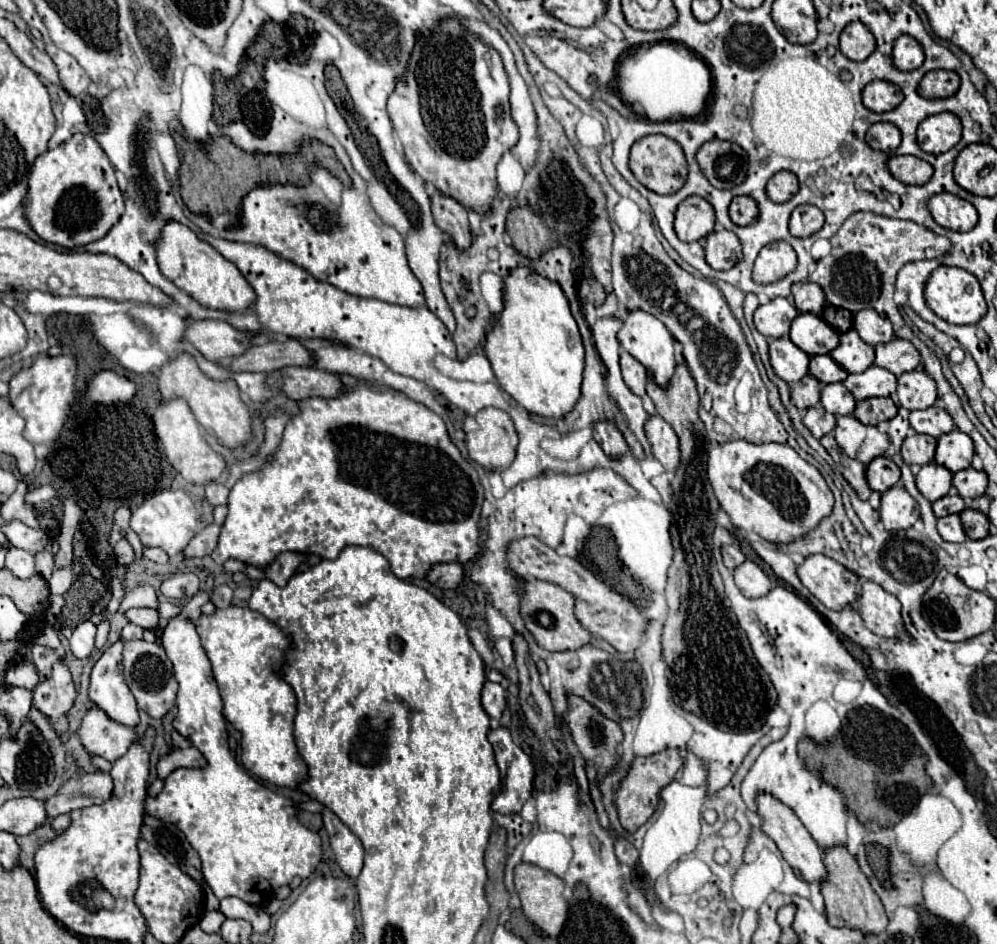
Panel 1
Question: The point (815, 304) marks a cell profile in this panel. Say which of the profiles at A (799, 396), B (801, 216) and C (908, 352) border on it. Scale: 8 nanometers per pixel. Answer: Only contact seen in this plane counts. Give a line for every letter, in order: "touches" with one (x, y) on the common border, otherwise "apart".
A: apart
B: apart
C: apart

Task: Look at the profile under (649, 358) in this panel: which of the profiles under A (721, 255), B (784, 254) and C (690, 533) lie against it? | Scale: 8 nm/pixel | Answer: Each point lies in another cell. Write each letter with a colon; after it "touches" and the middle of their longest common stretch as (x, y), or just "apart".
A: apart
B: apart
C: touches (669, 380)

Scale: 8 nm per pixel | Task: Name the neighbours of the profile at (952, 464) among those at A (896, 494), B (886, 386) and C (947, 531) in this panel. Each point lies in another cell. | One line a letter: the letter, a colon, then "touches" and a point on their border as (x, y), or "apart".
A: apart
B: apart
C: apart

